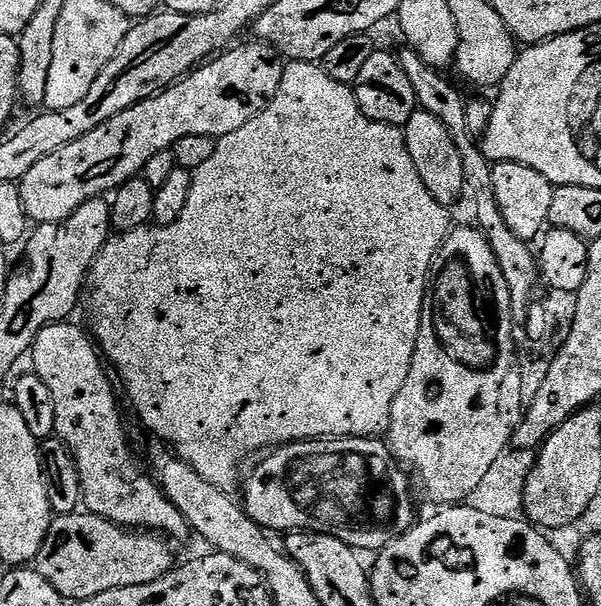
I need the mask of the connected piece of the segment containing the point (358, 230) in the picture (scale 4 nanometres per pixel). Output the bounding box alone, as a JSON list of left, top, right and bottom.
[87,61,451,491]

